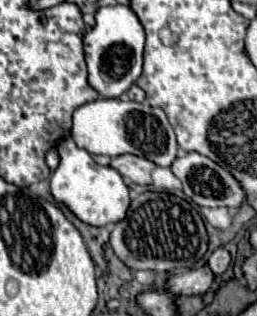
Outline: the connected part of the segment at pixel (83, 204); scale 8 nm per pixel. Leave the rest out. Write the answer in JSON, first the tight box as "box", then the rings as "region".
{"box":[50,137,130,227],"region":[[[64,137],[56,145],[60,155],[60,165],[52,173],[50,191],[56,201],[66,203],[70,211],[84,223],[94,227],[104,227],[108,223],[118,223],[126,217],[130,207],[130,191],[122,175],[112,167],[102,167],[80,147],[76,147],[72,137]]]}

